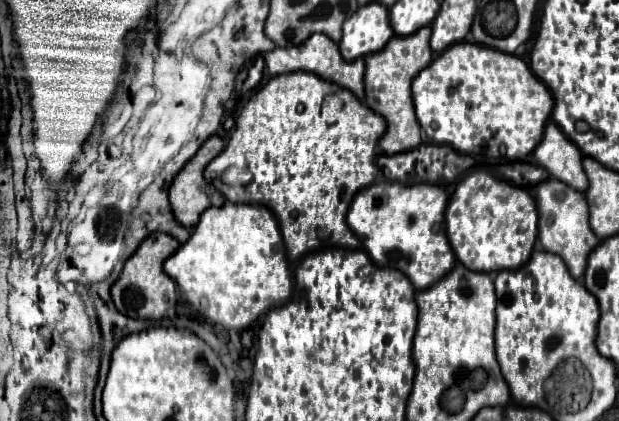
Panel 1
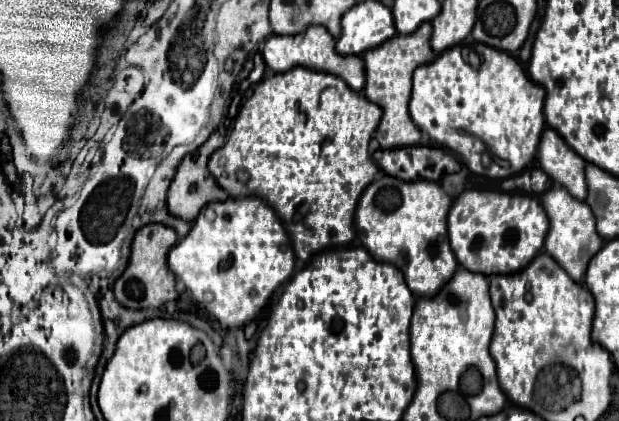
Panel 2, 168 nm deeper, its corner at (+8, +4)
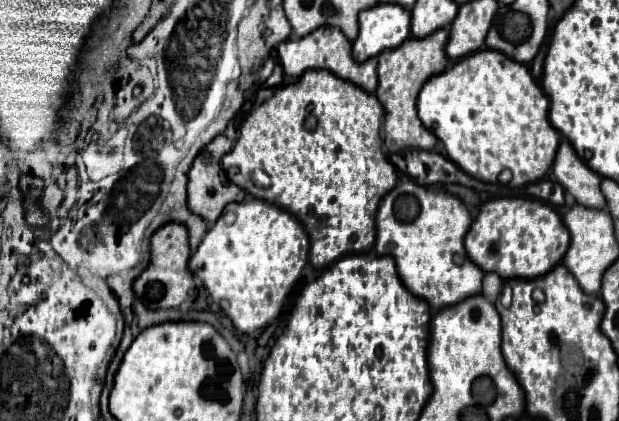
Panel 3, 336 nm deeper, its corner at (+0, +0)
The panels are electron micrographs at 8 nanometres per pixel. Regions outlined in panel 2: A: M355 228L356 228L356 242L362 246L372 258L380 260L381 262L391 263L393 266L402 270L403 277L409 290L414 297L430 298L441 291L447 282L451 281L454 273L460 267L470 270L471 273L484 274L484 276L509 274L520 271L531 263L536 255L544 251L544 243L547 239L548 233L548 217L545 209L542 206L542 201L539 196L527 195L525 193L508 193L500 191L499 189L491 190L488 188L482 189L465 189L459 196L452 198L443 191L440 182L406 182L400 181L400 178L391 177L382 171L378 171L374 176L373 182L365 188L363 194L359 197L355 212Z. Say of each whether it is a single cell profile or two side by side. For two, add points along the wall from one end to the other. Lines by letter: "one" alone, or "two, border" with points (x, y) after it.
A: two, border (454, 198), (447, 214), (447, 241), (460, 266)

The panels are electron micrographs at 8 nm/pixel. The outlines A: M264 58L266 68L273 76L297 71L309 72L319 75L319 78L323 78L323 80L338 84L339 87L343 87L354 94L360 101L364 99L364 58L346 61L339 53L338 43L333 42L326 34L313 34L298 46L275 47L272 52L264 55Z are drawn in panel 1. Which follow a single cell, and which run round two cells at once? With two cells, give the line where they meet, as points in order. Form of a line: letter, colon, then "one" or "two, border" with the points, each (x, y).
A: one

